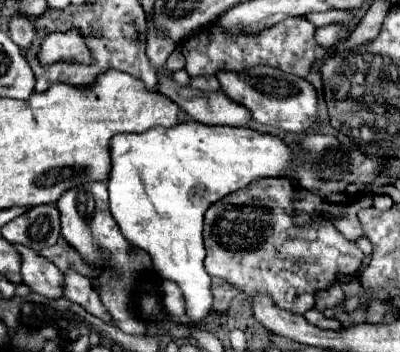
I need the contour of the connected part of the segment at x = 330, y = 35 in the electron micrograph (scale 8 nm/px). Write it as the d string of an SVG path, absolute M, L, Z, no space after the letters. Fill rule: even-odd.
M328 24L328 26L316 30L315 40L320 46L334 46L338 42L338 38L342 38L342 34L346 34L346 32L348 30L338 24Z

